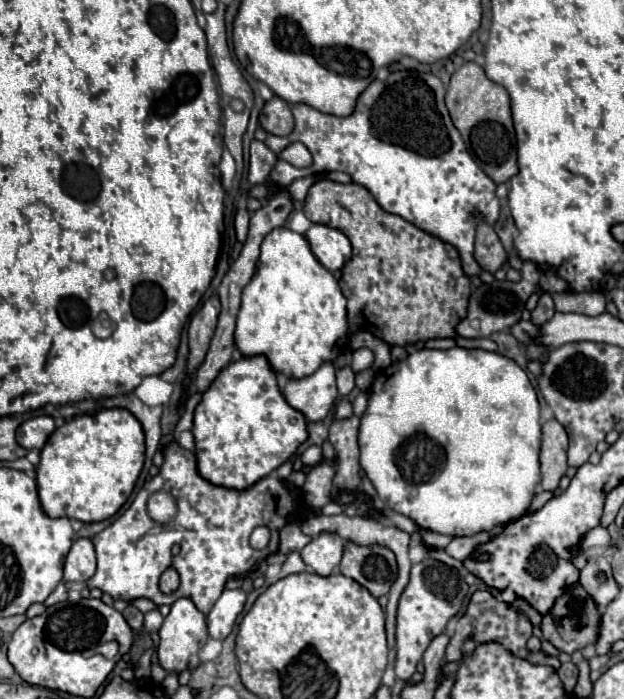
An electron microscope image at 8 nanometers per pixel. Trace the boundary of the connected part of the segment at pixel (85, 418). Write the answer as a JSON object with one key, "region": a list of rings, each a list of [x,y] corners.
{"region":[[[103,409],[93,415],[79,415],[55,429],[41,449],[41,461],[37,465],[41,507],[49,517],[69,517],[83,523],[105,521],[133,493],[143,459],[143,429],[127,409]]]}

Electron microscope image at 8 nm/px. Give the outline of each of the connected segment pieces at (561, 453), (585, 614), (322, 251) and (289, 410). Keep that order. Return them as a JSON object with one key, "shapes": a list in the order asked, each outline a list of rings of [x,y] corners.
{"shapes":[[[[555,419],[543,425],[541,441],[541,487],[545,491],[555,491],[561,477],[567,473],[567,433]]],[[[571,585],[553,605],[553,609],[543,617],[541,631],[543,637],[553,643],[563,653],[573,653],[577,649],[583,649],[585,645],[595,643],[597,639],[597,625],[599,625],[599,613],[595,601],[585,593],[581,585]]],[[[313,223],[305,233],[305,239],[309,241],[313,255],[329,271],[341,269],[351,257],[349,239],[339,229],[333,229],[329,225]]],[[[243,357],[229,363],[195,407],[193,437],[197,471],[213,485],[245,491],[285,463],[307,439],[307,421],[281,395],[267,359]]]]}

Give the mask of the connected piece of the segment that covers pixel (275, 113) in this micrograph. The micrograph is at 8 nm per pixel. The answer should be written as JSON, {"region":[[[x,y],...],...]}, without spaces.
{"region":[[[273,97],[259,113],[259,125],[271,135],[289,135],[293,131],[293,115],[281,97]]]}

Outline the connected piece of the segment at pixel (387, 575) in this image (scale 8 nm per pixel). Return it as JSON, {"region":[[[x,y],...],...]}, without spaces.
{"region":[[[349,543],[339,567],[345,577],[361,583],[373,597],[387,595],[391,583],[399,573],[395,553],[389,547],[381,545],[361,547]]]}

